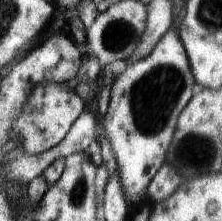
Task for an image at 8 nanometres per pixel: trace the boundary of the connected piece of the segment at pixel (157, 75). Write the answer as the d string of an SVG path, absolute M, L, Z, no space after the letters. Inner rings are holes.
M175 26L170 27L146 58L132 62L113 79L110 105L103 122L128 200L144 198L152 176L166 164L164 158L167 158L179 114L190 104L195 85L191 61Z

